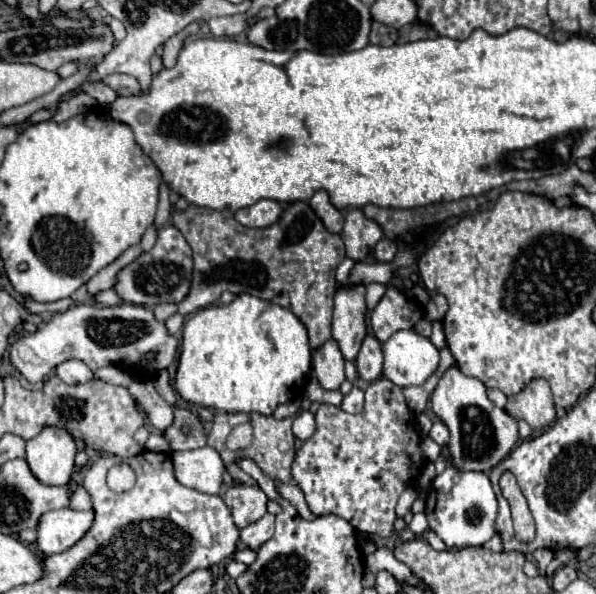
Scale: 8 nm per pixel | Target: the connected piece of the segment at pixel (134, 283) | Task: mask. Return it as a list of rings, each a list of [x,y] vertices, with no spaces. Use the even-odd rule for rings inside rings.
[[[163,226],[159,230],[159,238],[155,246],[133,260],[117,274],[117,284],[113,290],[123,302],[141,304],[141,306],[157,306],[163,302],[181,302],[191,286],[191,250],[189,250],[189,278],[187,278],[187,242],[183,234],[175,226]]]

